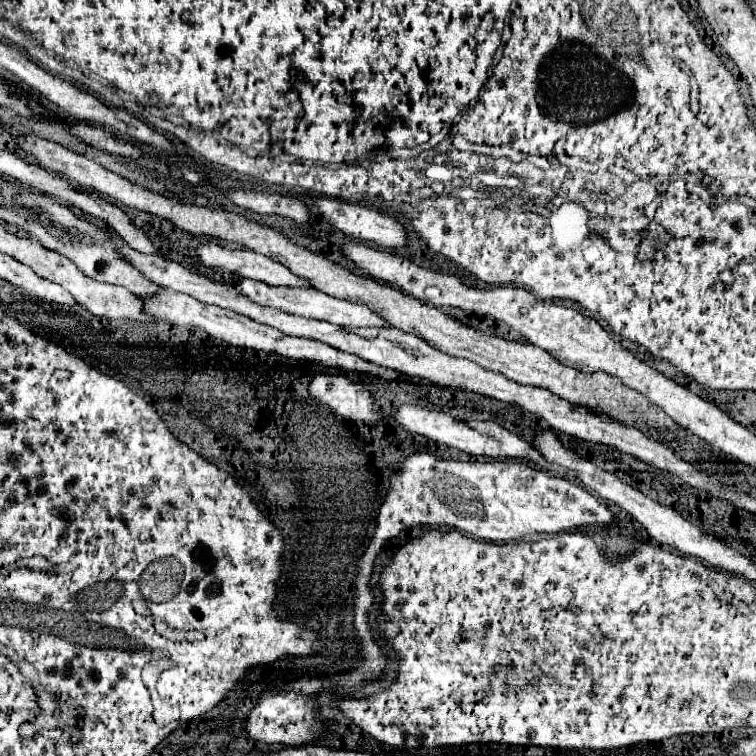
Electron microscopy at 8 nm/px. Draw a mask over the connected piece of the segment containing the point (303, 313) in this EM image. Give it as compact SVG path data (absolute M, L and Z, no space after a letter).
M240 279L240 291L250 297L252 301L266 305L266 307L276 307L276 309L284 309L286 313L292 315L300 315L300 317L308 317L308 319L320 319L320 321L328 321L332 325L340 325L340 327L390 327L380 315L372 313L372 309L364 307L364 305L356 305L352 301L344 301L344 299L336 299L330 297L318 289L292 289L292 287L272 287L266 285L262 281L252 281L252 279Z

